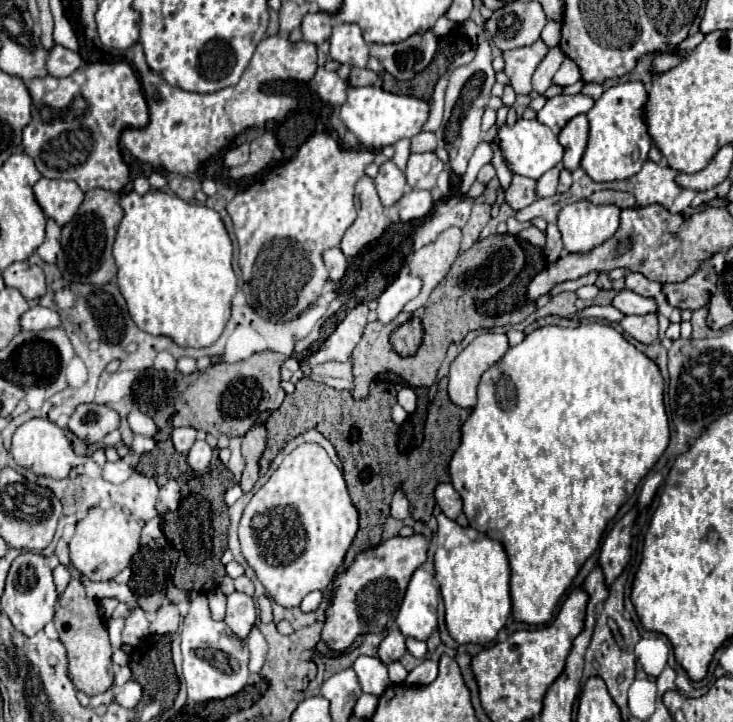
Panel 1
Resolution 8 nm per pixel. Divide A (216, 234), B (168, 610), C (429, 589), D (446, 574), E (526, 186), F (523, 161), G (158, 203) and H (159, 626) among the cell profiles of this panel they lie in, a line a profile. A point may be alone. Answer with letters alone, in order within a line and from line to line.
A G
B H
C
D
E
F

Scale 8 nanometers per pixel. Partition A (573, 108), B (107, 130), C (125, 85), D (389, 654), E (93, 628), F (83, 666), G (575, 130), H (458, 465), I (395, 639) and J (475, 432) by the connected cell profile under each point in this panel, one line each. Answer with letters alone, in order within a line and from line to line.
A
B C
D I
E F
G
H J

